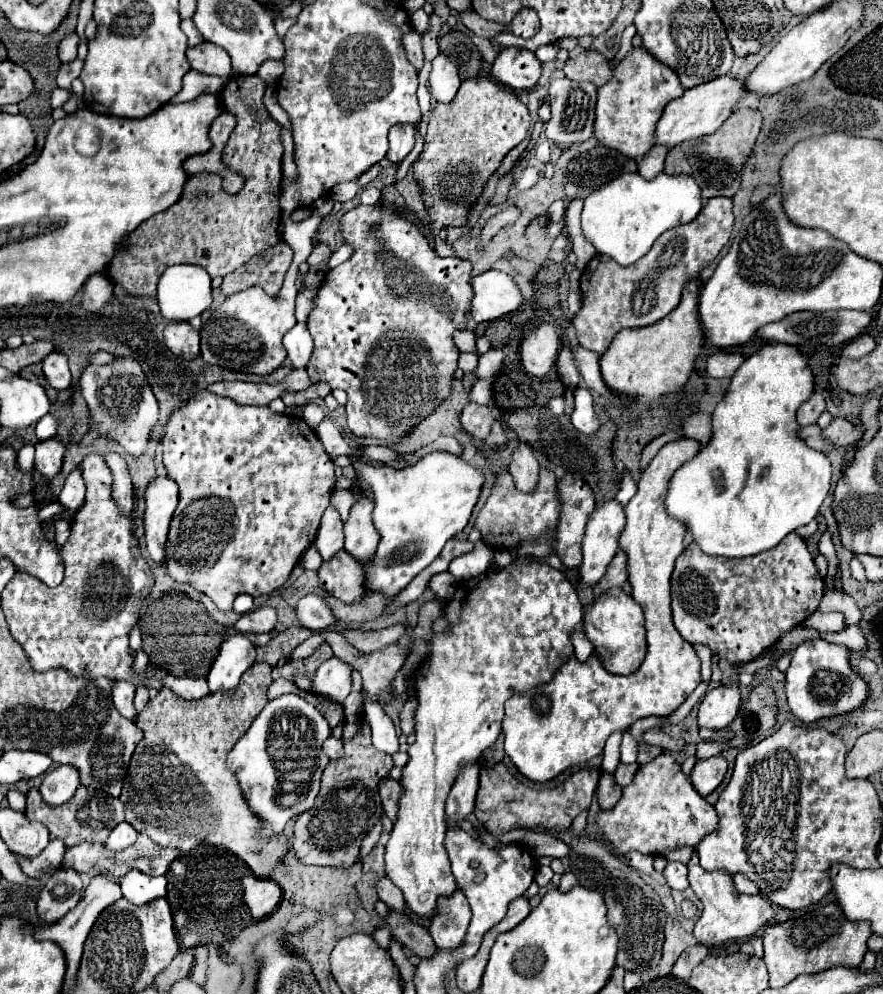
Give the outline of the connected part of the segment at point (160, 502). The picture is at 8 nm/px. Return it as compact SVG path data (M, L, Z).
M167 475L155 477L149 481L145 491L145 543L147 553L153 561L163 563L165 559L165 541L167 541L167 529L169 521L173 517L173 511L177 507L179 495L177 495L177 483L169 479Z

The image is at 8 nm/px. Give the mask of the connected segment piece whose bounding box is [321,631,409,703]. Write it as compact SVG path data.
M321 631L321 635L325 637L325 643L329 643L329 647L333 649L335 657L347 661L349 665L353 665L353 669L361 671L363 689L369 693L369 697L385 703L393 693L395 673L401 669L409 651L399 649L397 645L389 645L365 655L351 647L339 631Z

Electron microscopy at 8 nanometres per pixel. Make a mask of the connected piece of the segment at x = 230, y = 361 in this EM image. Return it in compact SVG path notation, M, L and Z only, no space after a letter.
M291 267L285 285L277 297L269 297L261 287L251 287L239 293L233 293L215 309L209 321L201 327L201 357L211 363L231 371L269 375L273 373L287 357L287 351L281 343L283 335L297 323L295 319L295 279L299 269Z

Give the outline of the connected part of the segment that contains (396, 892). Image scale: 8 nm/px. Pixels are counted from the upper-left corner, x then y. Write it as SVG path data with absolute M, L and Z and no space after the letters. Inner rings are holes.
M387 875L381 877L381 879L375 883L375 889L377 889L379 899L381 899L385 905L389 905L389 909L407 911L407 907L405 907L405 899L403 899L403 895L401 895L401 889L395 887Z

